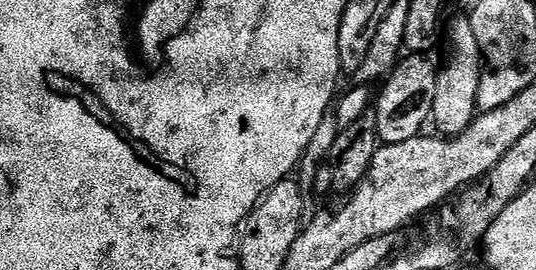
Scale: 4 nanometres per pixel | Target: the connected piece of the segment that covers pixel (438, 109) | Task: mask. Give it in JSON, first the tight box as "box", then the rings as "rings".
{"box":[431,16,483,139],"rings":[[[468,16],[454,19],[453,26],[450,29],[448,26],[447,29],[447,41],[448,37],[449,66],[438,72],[435,107],[431,118],[432,128],[437,128],[434,130],[446,139],[463,135],[463,131],[467,131],[474,117],[478,116],[477,96],[483,72],[479,39],[475,37],[475,31]]]}

